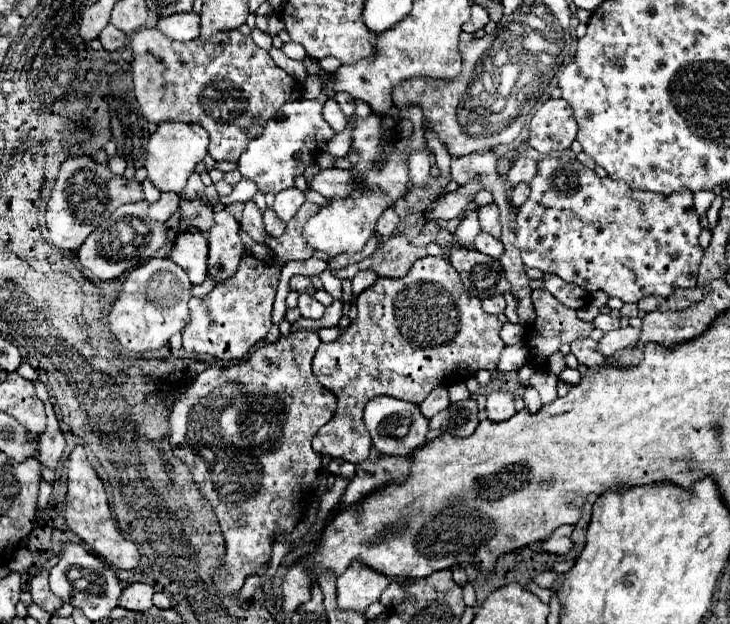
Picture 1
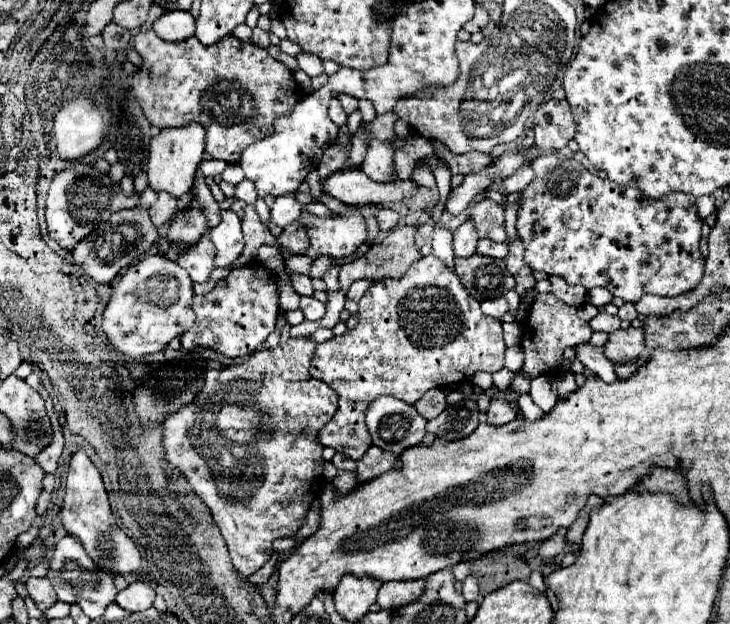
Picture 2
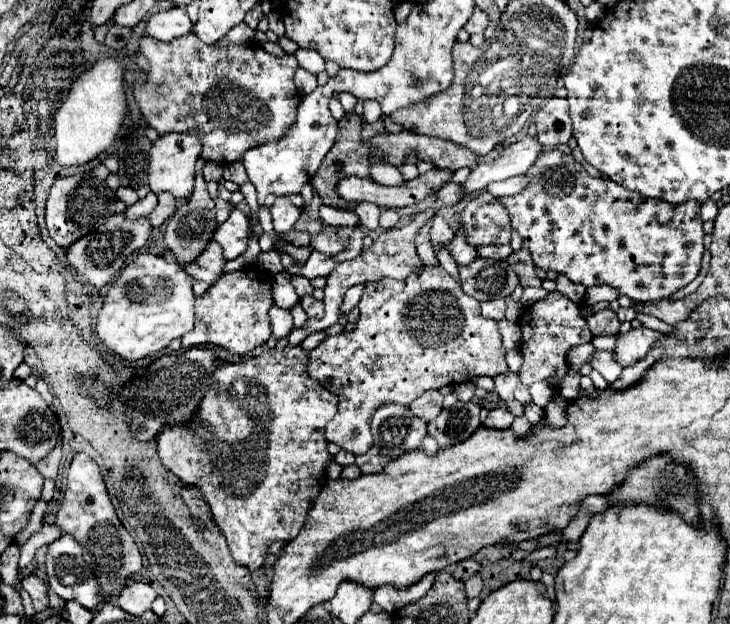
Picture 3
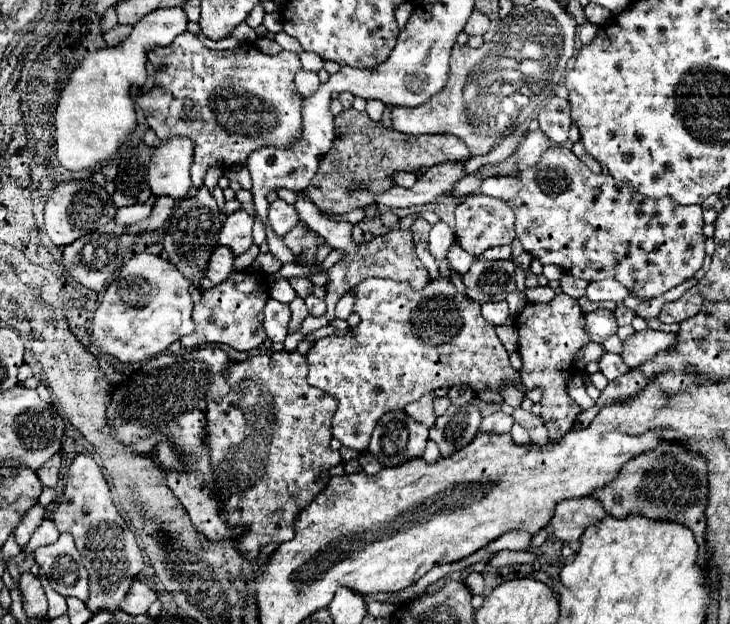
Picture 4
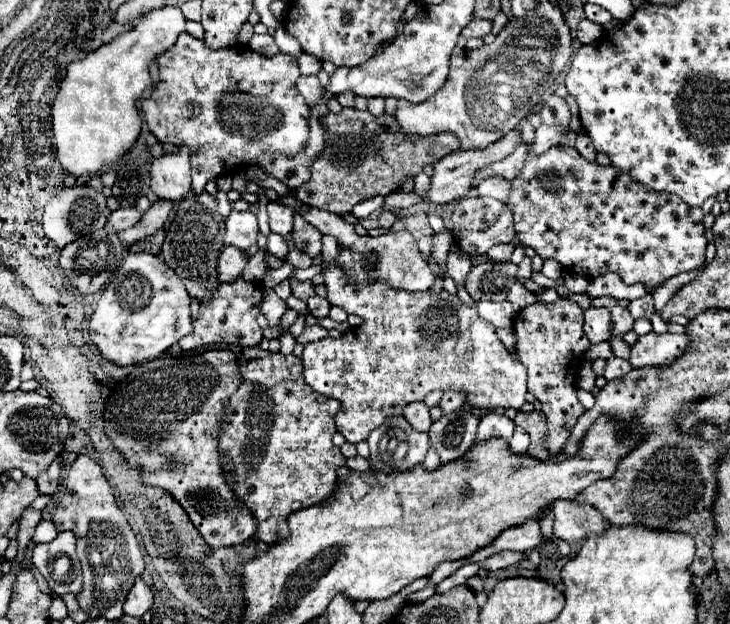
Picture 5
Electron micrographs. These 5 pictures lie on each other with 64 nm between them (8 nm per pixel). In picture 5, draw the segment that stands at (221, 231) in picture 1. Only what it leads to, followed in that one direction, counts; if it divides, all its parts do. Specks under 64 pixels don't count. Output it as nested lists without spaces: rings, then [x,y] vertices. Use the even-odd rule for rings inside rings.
[[[230,212],[226,218],[226,234],[224,244],[236,246],[238,250],[248,250],[252,244],[256,244],[258,238],[258,220],[252,212]]]

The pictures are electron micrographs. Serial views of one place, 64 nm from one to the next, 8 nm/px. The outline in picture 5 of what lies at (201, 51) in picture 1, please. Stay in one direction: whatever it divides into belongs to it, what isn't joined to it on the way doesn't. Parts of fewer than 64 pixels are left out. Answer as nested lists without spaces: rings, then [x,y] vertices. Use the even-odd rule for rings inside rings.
[[[184,32],[170,50],[156,56],[156,62],[160,70],[160,82],[148,98],[142,98],[142,110],[146,112],[146,122],[152,134],[162,144],[172,142],[190,148],[194,194],[202,194],[206,182],[210,178],[218,178],[224,170],[238,168],[238,164],[252,164],[262,150],[294,156],[306,144],[310,108],[294,84],[300,76],[294,56],[262,56],[244,46],[210,50],[202,40]]]

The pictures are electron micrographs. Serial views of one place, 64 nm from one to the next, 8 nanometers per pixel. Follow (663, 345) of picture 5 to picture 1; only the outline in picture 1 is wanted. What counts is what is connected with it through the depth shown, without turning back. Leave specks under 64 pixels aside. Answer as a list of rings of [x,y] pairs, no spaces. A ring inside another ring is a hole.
[[[632,326],[618,328],[618,330],[614,330],[614,332],[606,332],[606,334],[602,336],[602,340],[598,342],[596,350],[608,358],[608,356],[616,354],[618,350],[632,348],[632,346],[636,344],[636,340],[638,340],[638,334],[640,334],[640,330],[636,330],[636,328],[632,328]]]

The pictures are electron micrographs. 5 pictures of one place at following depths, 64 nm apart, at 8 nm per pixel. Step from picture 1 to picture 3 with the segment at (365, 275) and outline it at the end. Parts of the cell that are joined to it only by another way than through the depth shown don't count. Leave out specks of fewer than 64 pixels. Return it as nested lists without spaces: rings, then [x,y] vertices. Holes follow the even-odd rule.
[[[356,284],[356,286],[352,286],[352,288],[346,292],[344,304],[342,304],[342,314],[348,314],[354,306],[358,306],[362,292],[364,292],[364,284]]]

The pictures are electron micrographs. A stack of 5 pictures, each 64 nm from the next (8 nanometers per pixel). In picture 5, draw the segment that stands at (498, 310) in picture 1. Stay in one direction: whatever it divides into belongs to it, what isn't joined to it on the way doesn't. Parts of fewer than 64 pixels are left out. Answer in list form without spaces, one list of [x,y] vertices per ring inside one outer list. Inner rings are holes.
[[[478,302],[478,314],[496,328],[512,328],[516,312],[510,302]]]

